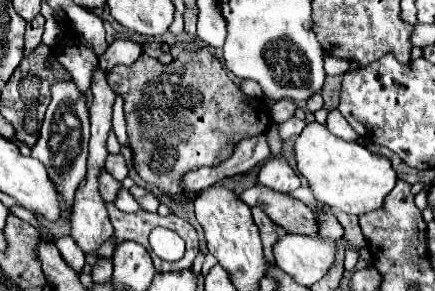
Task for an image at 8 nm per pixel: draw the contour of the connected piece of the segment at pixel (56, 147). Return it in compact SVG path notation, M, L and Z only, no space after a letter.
M59 79L57 83L51 85L51 103L47 105L47 113L43 119L43 127L39 133L39 139L35 143L35 147L31 149L31 155L35 159L39 159L45 167L47 173L51 173L51 179L55 181L59 195L63 197L63 201L71 207L71 199L75 195L75 189L79 187L79 183L85 177L85 165L87 165L87 141L89 141L89 109L87 109L87 97L77 89L77 85L73 83L73 79Z

